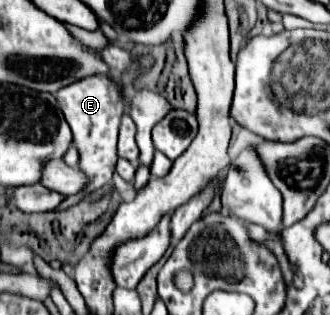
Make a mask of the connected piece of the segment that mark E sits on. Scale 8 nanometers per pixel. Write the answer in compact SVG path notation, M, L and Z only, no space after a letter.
M88 76L86 80L78 80L78 82L62 88L56 94L56 100L60 104L60 110L62 110L64 118L66 118L66 122L72 128L74 144L76 144L76 148L80 152L80 164L78 166L90 178L90 186L84 192L80 192L76 196L68 196L58 206L58 210L64 210L64 208L70 208L76 202L80 202L84 194L90 194L96 188L100 188L100 186L104 186L106 182L112 180L114 166L116 166L116 160L118 160L116 140L118 140L120 116L124 112L124 106L122 106L124 102L122 102L122 98L120 98L120 94L116 90L116 84L108 76Z

